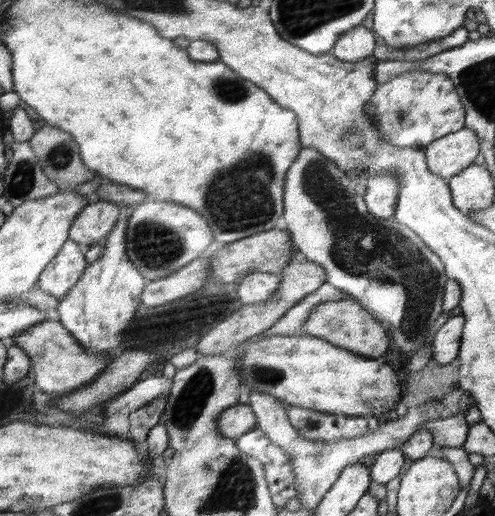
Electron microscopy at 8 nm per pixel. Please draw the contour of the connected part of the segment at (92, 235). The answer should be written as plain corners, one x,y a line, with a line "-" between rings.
101,200
92,203
72,226
71,239
86,249
93,243
104,243
119,221
119,215
120,207
116,204

